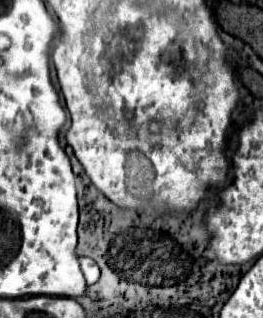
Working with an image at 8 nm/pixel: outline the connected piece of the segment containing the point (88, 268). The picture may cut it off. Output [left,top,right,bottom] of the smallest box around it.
[78,258,100,284]

